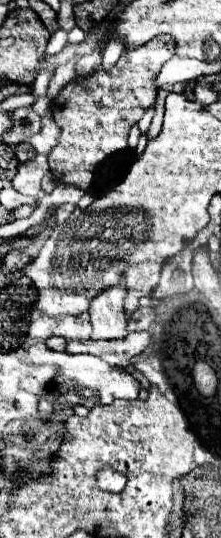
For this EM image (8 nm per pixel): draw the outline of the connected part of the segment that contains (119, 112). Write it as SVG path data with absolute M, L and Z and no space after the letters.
M149 41L147 45L143 45L139 49L123 51L123 55L115 63L115 67L97 69L93 75L75 79L63 87L63 91L57 95L57 99L51 105L51 113L57 121L57 125L61 127L61 141L49 153L49 167L51 167L53 177L59 183L71 183L71 185L77 185L87 191L91 185L95 167L111 153L127 149L127 137L129 137L131 127L139 123L139 119L143 117L147 107L155 107L155 99L157 99L157 91L159 91L155 87L155 79L163 67L163 63L167 59L171 59L173 55L175 55L173 47L157 47L157 51L151 51L151 41Z

